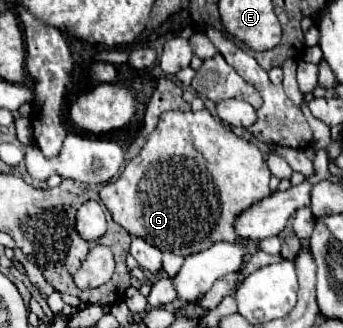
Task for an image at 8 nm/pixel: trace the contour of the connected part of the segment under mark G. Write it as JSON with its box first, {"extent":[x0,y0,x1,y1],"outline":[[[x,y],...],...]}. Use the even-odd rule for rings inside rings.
{"extent":[99,108,271,256],"outline":[[[207,108],[199,112],[169,110],[161,114],[157,128],[149,136],[149,142],[143,146],[141,166],[127,166],[127,170],[123,170],[115,182],[111,180],[101,188],[99,198],[111,212],[113,220],[121,224],[131,236],[145,238],[159,250],[175,250],[177,254],[187,256],[189,252],[205,248],[205,242],[233,242],[233,238],[237,238],[233,230],[235,216],[253,202],[271,194],[269,178],[271,172],[263,160],[261,150],[249,140],[237,136]],[[165,160],[171,160],[171,168],[157,168]]]}

